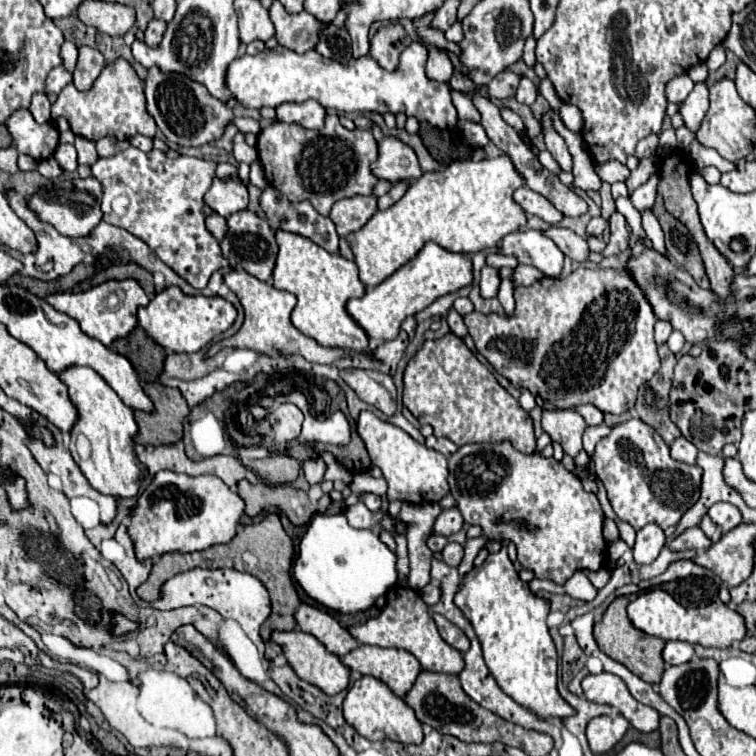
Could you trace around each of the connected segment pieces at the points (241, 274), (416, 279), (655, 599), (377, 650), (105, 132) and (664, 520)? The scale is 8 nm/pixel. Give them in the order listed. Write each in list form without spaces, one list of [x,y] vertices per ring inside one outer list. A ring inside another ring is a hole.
[[[232,270],[232,272],[224,274],[224,282],[238,296],[242,308],[246,310],[246,318],[244,318],[242,328],[234,336],[230,336],[228,340],[212,344],[206,352],[206,356],[214,356],[222,348],[248,348],[248,350],[256,350],[264,356],[270,356],[270,358],[300,354],[308,362],[314,362],[314,364],[330,364],[330,362],[346,356],[346,352],[340,350],[340,348],[322,348],[322,346],[318,346],[314,340],[308,340],[300,330],[296,330],[292,326],[290,310],[296,304],[294,294],[284,292],[284,290],[276,290],[274,286],[250,276],[244,270]]]
[[[428,242],[418,256],[414,256],[408,264],[396,270],[382,284],[368,288],[362,298],[348,300],[346,310],[352,320],[366,332],[366,336],[374,342],[390,342],[398,336],[400,324],[406,316],[416,316],[426,306],[430,306],[436,298],[456,292],[472,282],[472,262],[464,254],[452,254],[440,248],[434,242]]]
[[[646,590],[638,594],[628,604],[628,616],[638,630],[650,636],[658,636],[666,642],[684,640],[690,644],[706,646],[706,648],[730,648],[734,642],[740,642],[746,636],[744,618],[736,610],[730,610],[720,600],[702,608],[684,608],[664,590]]]
[[[358,646],[340,660],[350,670],[356,670],[360,674],[370,674],[382,680],[400,698],[406,696],[416,676],[420,674],[420,662],[410,652],[398,648]]]
[[[118,58],[112,64],[106,64],[102,74],[94,82],[92,90],[88,92],[76,90],[74,84],[64,86],[62,92],[58,94],[58,100],[52,104],[52,120],[58,120],[58,118],[66,118],[74,134],[88,138],[92,142],[98,142],[98,138],[106,138],[110,134],[116,134],[114,138],[122,138],[122,140],[128,140],[136,134],[154,138],[156,134],[154,118],[146,112],[142,80],[124,58]]]
[[[638,418],[614,426],[612,432],[600,440],[594,450],[594,462],[616,516],[634,530],[640,530],[648,522],[658,524],[662,530],[676,526],[700,496],[702,468],[674,460],[660,434]],[[662,470],[672,470],[672,474],[658,474]]]

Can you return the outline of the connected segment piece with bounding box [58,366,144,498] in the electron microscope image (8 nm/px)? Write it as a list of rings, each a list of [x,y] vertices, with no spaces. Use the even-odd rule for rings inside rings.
[[[70,366],[70,370],[62,370],[58,378],[68,386],[68,396],[78,410],[78,420],[70,430],[70,436],[72,436],[70,452],[74,462],[80,466],[90,486],[96,488],[98,492],[110,494],[110,496],[124,496],[124,498],[136,496],[144,466],[138,462],[134,454],[132,436],[138,432],[138,426],[134,422],[132,408],[126,406],[116,396],[116,392],[106,384],[106,380],[100,374],[94,374],[94,370],[90,368]],[[78,432],[82,432],[92,444],[92,454],[88,460],[82,460],[76,452],[74,438]]]

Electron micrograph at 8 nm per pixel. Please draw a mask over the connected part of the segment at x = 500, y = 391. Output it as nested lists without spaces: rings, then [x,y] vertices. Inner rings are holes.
[[[454,334],[426,340],[414,358],[408,360],[404,370],[402,404],[420,424],[430,424],[434,436],[446,436],[456,446],[508,440],[518,452],[534,454],[536,450],[534,426],[528,412],[520,408],[518,400],[496,382],[492,372],[480,364],[480,360]]]

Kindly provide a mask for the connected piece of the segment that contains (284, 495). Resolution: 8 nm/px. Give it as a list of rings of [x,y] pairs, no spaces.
[[[242,480],[238,482],[238,496],[246,502],[244,512],[248,516],[256,516],[264,508],[276,506],[290,518],[292,524],[302,526],[316,514],[316,508],[312,506],[308,494],[292,486],[268,486],[264,482],[250,484],[248,480]]]

